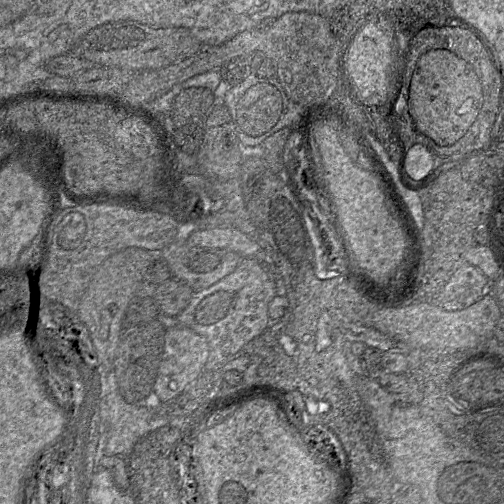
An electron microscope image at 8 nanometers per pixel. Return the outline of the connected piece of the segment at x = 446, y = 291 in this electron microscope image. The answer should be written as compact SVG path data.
M464 263L432 301L447 311L461 310L479 300L489 286L490 280L478 268Z

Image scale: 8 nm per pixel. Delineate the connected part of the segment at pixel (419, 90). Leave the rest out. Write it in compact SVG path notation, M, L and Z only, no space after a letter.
M448 50L422 55L410 83L409 110L416 129L437 145L458 142L476 121L483 105L483 91L472 66Z

